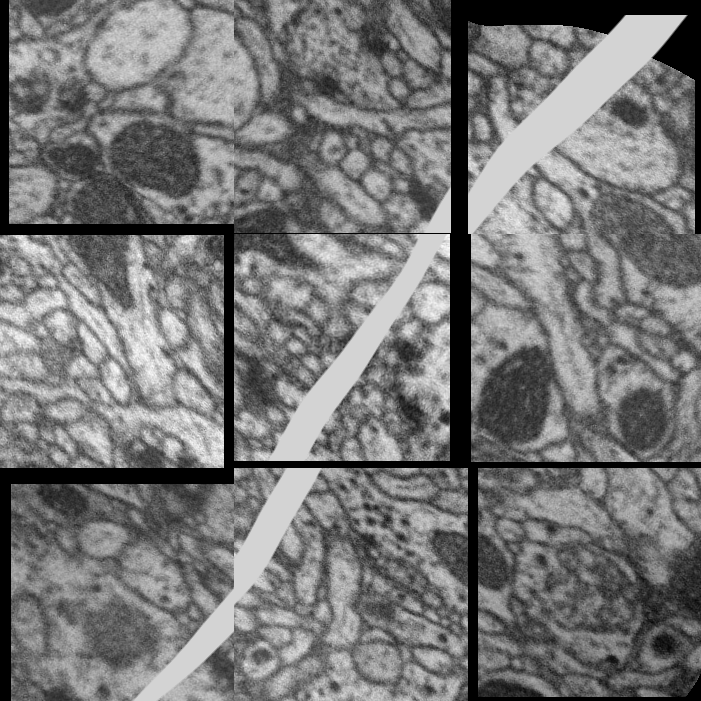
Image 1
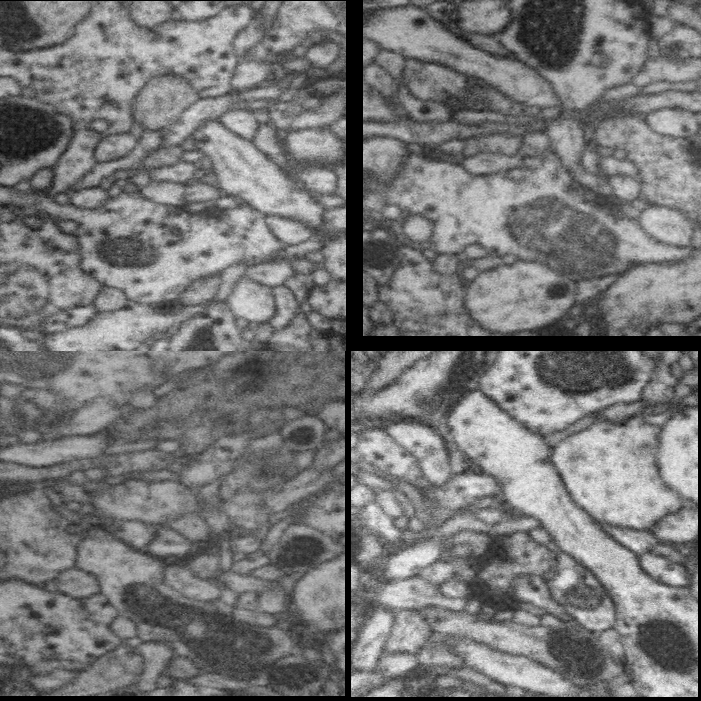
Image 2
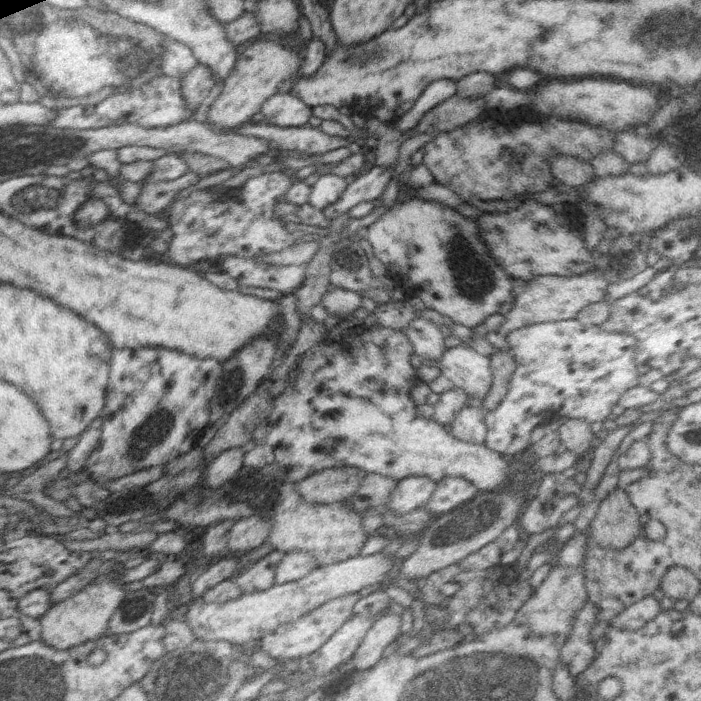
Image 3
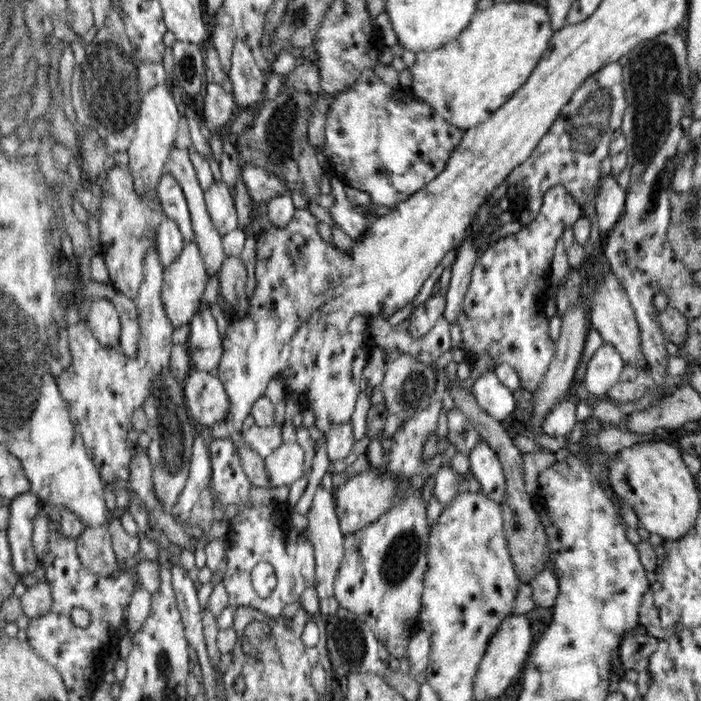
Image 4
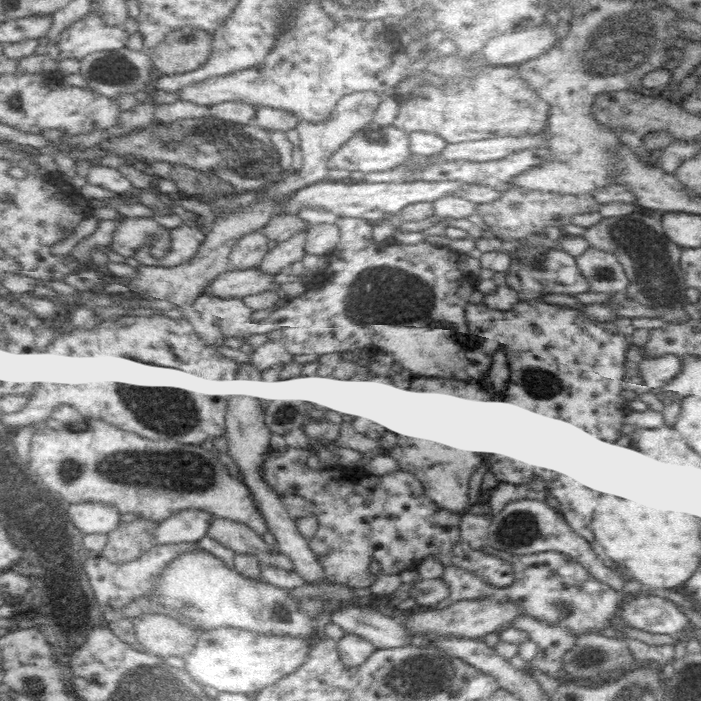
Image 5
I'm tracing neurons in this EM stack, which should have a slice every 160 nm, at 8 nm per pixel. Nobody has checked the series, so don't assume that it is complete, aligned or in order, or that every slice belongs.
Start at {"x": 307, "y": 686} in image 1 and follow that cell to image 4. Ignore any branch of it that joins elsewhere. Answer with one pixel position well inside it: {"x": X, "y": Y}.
{"x": 81, "y": 654}

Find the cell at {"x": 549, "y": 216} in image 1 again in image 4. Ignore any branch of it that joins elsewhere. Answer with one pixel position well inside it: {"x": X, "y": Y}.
{"x": 605, "y": 367}

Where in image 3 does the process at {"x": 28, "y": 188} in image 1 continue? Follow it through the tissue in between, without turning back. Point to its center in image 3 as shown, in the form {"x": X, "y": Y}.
{"x": 82, "y": 618}

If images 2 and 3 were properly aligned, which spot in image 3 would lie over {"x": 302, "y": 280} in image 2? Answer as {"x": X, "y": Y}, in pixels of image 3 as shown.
{"x": 430, "y": 398}

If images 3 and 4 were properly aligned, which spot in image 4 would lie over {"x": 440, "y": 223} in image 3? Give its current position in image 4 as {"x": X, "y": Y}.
{"x": 414, "y": 501}

